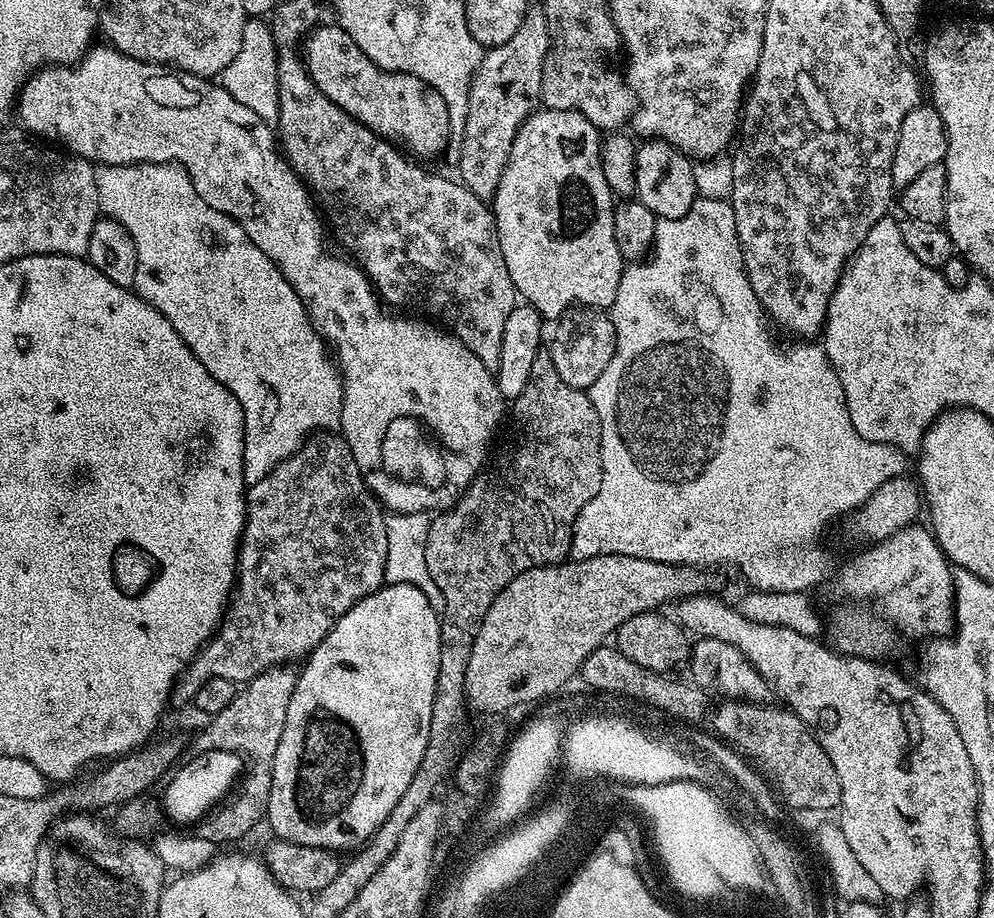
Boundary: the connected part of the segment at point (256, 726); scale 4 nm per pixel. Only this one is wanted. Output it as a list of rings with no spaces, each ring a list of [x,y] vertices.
[[[276,665],[256,675],[237,691],[234,701],[226,709],[211,717],[200,734],[187,743],[183,755],[185,761],[216,749],[239,754],[244,765],[234,793],[205,814],[195,827],[195,835],[223,846],[242,839],[259,821],[261,823],[265,819],[273,782],[274,754],[281,741],[297,675],[297,669],[289,665]]]

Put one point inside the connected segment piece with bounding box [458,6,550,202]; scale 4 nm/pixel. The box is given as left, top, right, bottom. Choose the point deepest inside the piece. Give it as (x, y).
(505, 90)

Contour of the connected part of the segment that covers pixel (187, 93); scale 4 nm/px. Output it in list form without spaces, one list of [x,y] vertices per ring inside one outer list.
[[[93,46],[88,49],[87,54],[75,64],[71,66],[45,66],[38,72],[32,73],[28,77],[27,82],[24,84],[23,88],[20,90],[20,95],[18,97],[18,112],[20,108],[20,120],[29,128],[32,132],[37,132],[40,136],[49,136],[50,139],[56,140],[60,139],[65,149],[71,152],[74,156],[81,156],[83,160],[91,160],[97,165],[101,164],[179,164],[181,168],[185,168],[190,174],[190,182],[194,182],[194,190],[198,190],[198,194],[202,198],[202,202],[206,202],[206,206],[210,206],[214,210],[219,212],[227,212],[232,219],[239,222],[242,226],[242,230],[246,230],[246,234],[250,238],[250,242],[254,242],[254,246],[258,246],[258,250],[262,256],[270,258],[270,262],[274,262],[274,266],[278,266],[278,270],[286,282],[290,282],[293,292],[298,294],[300,303],[303,308],[308,311],[308,317],[312,320],[312,325],[316,327],[317,332],[325,340],[327,347],[334,350],[334,363],[340,370],[340,378],[344,381],[344,393],[342,394],[342,418],[340,419],[340,427],[338,429],[339,435],[343,436],[346,443],[350,446],[350,450],[354,454],[354,462],[358,462],[358,470],[362,474],[362,478],[366,482],[366,486],[372,491],[372,495],[380,501],[381,505],[389,513],[401,512],[401,514],[407,514],[410,512],[426,512],[429,514],[435,513],[437,510],[443,510],[452,507],[453,504],[458,503],[460,496],[464,493],[470,486],[470,482],[476,476],[476,473],[481,471],[485,467],[486,461],[489,459],[488,447],[492,444],[492,435],[496,432],[496,427],[500,424],[500,419],[505,419],[506,416],[506,401],[504,395],[498,390],[496,385],[496,377],[494,373],[490,370],[486,370],[486,366],[482,366],[482,362],[478,362],[478,354],[474,354],[474,350],[470,350],[463,342],[458,339],[457,336],[452,335],[451,332],[445,330],[443,327],[437,326],[435,323],[429,322],[424,318],[416,318],[420,320],[407,320],[407,315],[396,314],[400,316],[387,316],[384,311],[386,311],[385,305],[382,303],[377,291],[372,286],[372,281],[368,279],[361,267],[355,266],[353,264],[346,264],[342,260],[338,260],[334,256],[327,256],[324,253],[324,236],[320,233],[320,220],[316,217],[316,212],[312,209],[312,203],[314,204],[313,197],[310,195],[309,189],[306,187],[303,180],[297,176],[295,170],[289,166],[288,161],[284,159],[283,155],[278,151],[278,136],[274,131],[273,125],[269,121],[258,118],[258,114],[254,114],[254,110],[250,110],[250,106],[242,106],[242,102],[238,102],[238,98],[234,98],[231,94],[226,91],[223,86],[219,83],[213,82],[211,79],[202,76],[192,76],[189,72],[179,73],[175,70],[154,70],[153,65],[147,60],[136,60],[132,56],[126,56],[123,52],[117,50],[117,48],[111,46],[104,46],[105,48],[99,48],[99,46]]]

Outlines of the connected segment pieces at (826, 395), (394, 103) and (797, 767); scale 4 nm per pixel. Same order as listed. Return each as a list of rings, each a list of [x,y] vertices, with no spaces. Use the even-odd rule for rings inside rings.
[[[697,198],[694,206],[682,218],[670,218],[669,220],[657,219],[651,255],[643,262],[632,262],[625,267],[622,274],[622,282],[618,282],[618,294],[612,303],[610,315],[614,322],[614,330],[616,331],[614,358],[610,358],[610,366],[606,366],[606,370],[602,370],[602,374],[598,374],[595,382],[586,389],[590,402],[594,402],[594,410],[598,410],[598,414],[600,415],[602,486],[598,490],[598,494],[594,494],[594,498],[590,498],[590,502],[586,502],[586,506],[582,506],[582,510],[574,522],[574,526],[572,527],[571,559],[585,560],[586,558],[594,558],[600,554],[626,554],[630,558],[646,558],[647,560],[666,562],[667,564],[688,564],[692,568],[707,568],[709,570],[719,569],[721,567],[719,564],[725,564],[728,568],[740,568],[745,582],[757,592],[808,592],[812,590],[815,584],[827,578],[828,571],[832,568],[832,560],[828,557],[827,550],[820,545],[820,535],[827,530],[828,524],[834,523],[839,516],[840,519],[847,517],[852,509],[859,508],[861,504],[865,504],[870,498],[870,494],[879,490],[882,482],[901,475],[900,459],[902,459],[902,453],[899,448],[895,448],[889,444],[870,442],[866,438],[862,438],[858,434],[858,430],[854,430],[854,426],[850,422],[850,414],[846,406],[844,391],[838,382],[838,374],[834,374],[834,370],[828,361],[828,355],[826,355],[819,343],[796,342],[793,348],[788,348],[785,352],[776,345],[776,340],[772,337],[771,330],[768,329],[770,324],[765,319],[764,308],[758,302],[758,298],[754,294],[754,286],[750,286],[750,278],[744,269],[744,259],[742,258],[742,250],[740,249],[738,234],[734,226],[734,210],[731,203],[728,200]]]
[[[331,23],[317,25],[314,31],[308,33],[302,44],[304,67],[314,84],[322,90],[322,94],[326,94],[342,111],[366,125],[376,135],[387,140],[396,140],[398,139],[396,137],[400,136],[405,144],[403,147],[413,157],[438,155],[447,146],[451,135],[449,110],[440,92],[427,87],[417,76],[406,75],[404,72],[388,72],[378,67],[366,57],[366,54],[362,53],[361,48],[354,42],[354,38],[351,38],[343,27],[337,23]]]
[[[725,699],[724,704],[715,705],[711,713],[711,731],[733,751],[740,753],[745,760],[751,762],[765,777],[774,781],[779,795],[788,799],[792,808],[805,808],[808,812],[828,812],[839,809],[842,802],[842,782],[838,782],[838,774],[834,770],[834,762],[822,750],[816,736],[787,707],[775,708],[772,702],[745,702]]]

